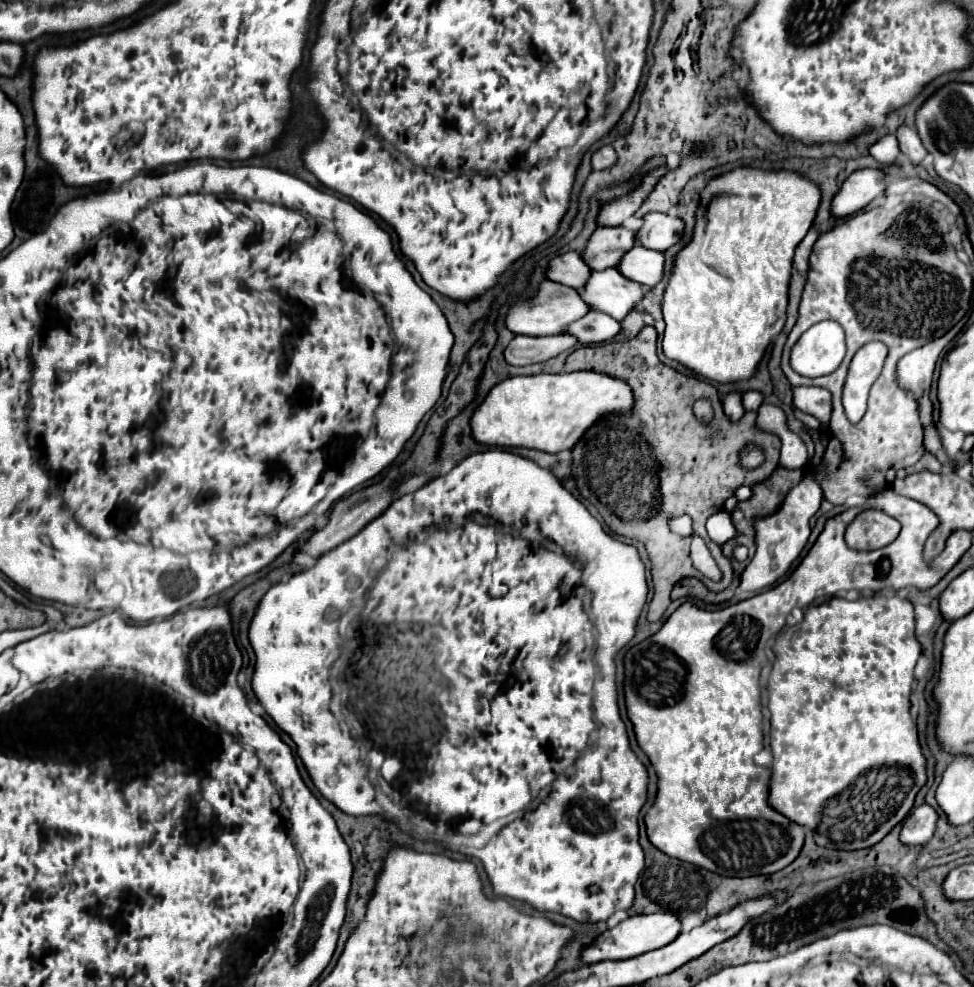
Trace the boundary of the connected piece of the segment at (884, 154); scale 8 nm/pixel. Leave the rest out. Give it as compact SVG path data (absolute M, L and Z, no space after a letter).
M889 134L889 136L881 138L877 144L873 144L869 152L871 152L871 156L873 156L879 164L887 164L887 166L895 164L895 160L897 160L899 154L901 154L899 144L897 144L897 138L895 138L893 134Z

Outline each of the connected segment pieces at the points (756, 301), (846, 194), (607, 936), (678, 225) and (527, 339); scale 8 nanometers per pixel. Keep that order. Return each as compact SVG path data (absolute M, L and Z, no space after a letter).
M737 168L705 186L693 240L677 254L663 296L663 318L667 324L663 354L667 358L719 384L737 384L755 376L767 346L785 326L793 254L811 228L819 200L819 188L793 172Z
M865 168L857 170L845 180L841 186L841 192L833 198L831 204L831 216L833 218L845 218L851 216L853 212L863 210L875 196L881 196L885 192L883 184L883 172Z
M667 912L661 914L649 914L649 916L629 916L623 922L619 922L617 926L605 930L603 934L597 936L597 940L581 950L579 962L583 964L597 964L603 960L625 960L625 958L633 958L639 954L645 954L649 950L661 948L665 944L669 944L671 940L675 940L675 936L679 934L679 918Z
M653 212L643 218L643 226L637 232L637 242L645 248L665 252L683 238L683 232L685 222L681 218Z
M567 332L553 334L553 336L515 336L505 350L505 360L511 366L545 362L573 348L575 344L577 344L577 338L569 336Z

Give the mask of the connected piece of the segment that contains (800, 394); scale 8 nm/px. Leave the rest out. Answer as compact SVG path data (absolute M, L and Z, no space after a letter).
M793 388L793 404L805 412L815 416L821 426L829 424L829 416L833 412L833 404L831 404L831 392L825 388Z

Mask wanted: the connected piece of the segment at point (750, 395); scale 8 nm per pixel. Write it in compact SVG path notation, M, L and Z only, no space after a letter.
M747 392L743 394L743 408L747 412L755 412L763 404L763 396L759 392Z

